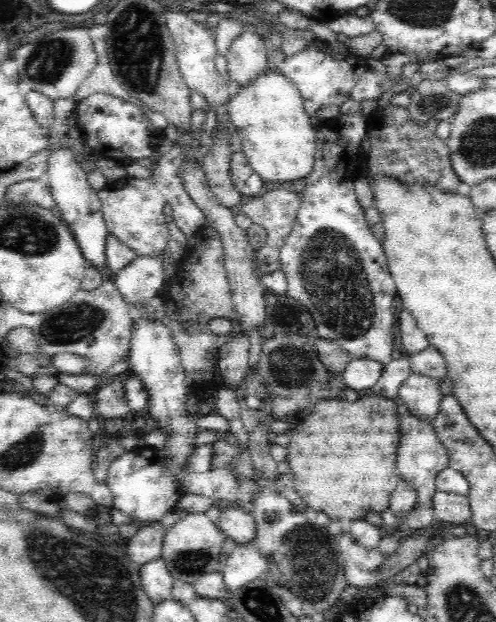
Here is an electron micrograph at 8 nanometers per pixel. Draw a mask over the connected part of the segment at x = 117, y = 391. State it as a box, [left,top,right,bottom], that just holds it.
[93,378,130,419]

